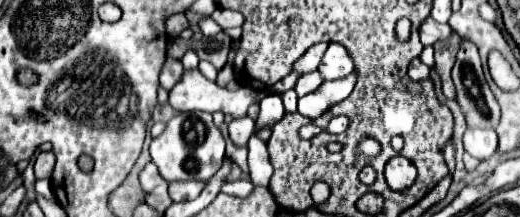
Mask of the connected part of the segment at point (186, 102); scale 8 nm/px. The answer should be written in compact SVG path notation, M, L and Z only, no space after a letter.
M193 70L193 72L185 72L181 82L169 92L169 104L179 112L221 110L223 114L231 114L233 118L239 118L247 114L247 108L251 104L261 102L261 98L265 96L267 96L265 90L255 90L245 86L235 92L223 90L215 82L205 80L205 76L199 70Z

